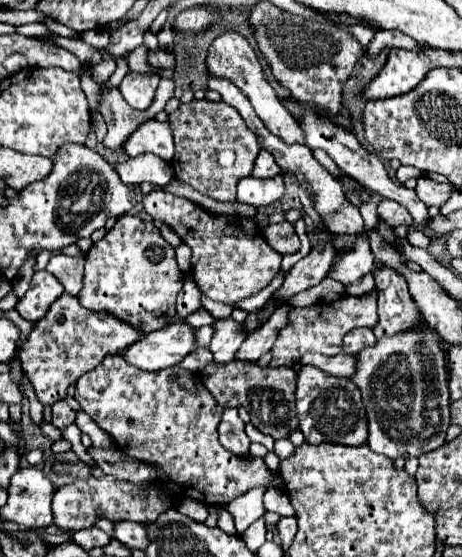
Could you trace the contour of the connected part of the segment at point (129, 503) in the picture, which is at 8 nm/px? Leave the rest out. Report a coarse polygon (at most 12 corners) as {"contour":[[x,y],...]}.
{"contour":[[113,476],[57,488],[55,524],[83,530],[111,522],[153,522],[171,504]]}

